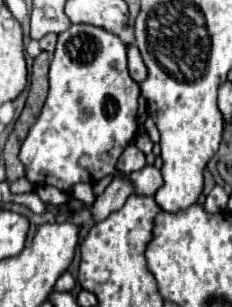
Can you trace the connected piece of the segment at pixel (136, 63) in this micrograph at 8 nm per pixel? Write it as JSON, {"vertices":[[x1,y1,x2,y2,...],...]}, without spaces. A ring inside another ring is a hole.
{"vertices":[[128,44,128,72,130,72,132,80,136,80,136,82,142,82,148,76,148,70,142,62,142,56,134,44]]}

